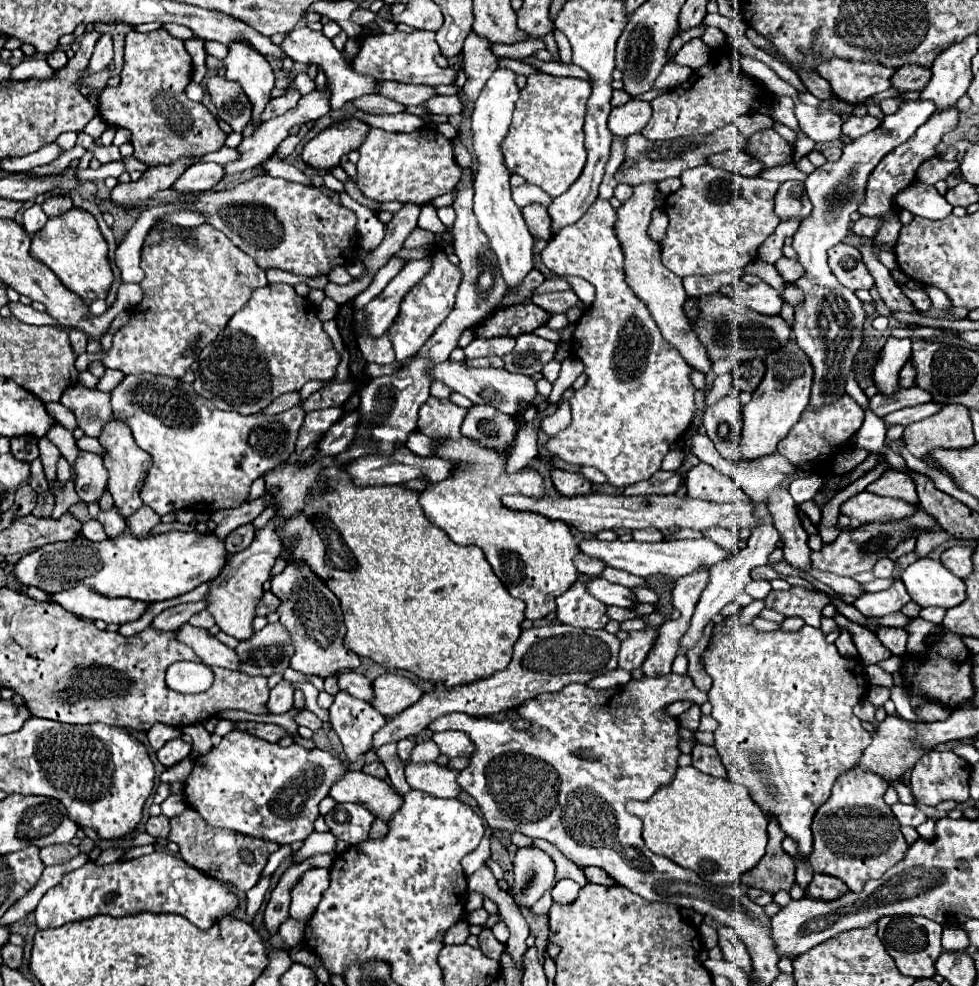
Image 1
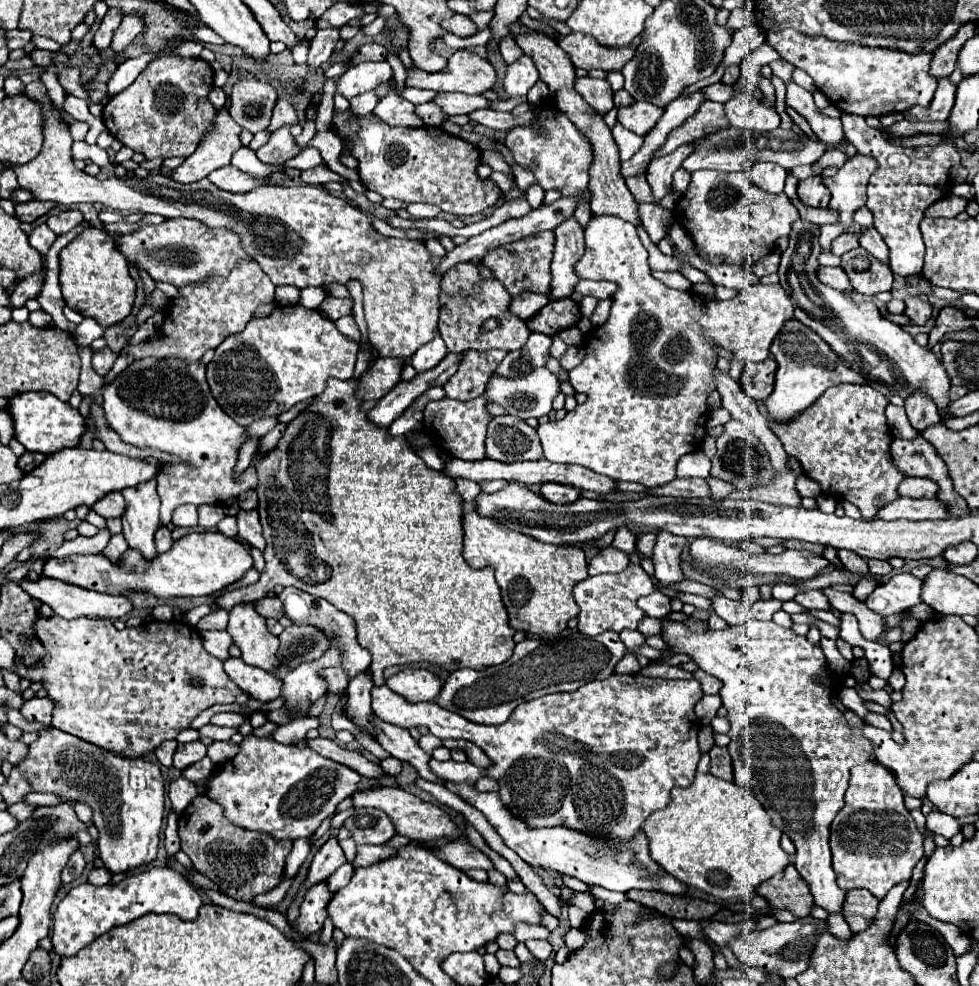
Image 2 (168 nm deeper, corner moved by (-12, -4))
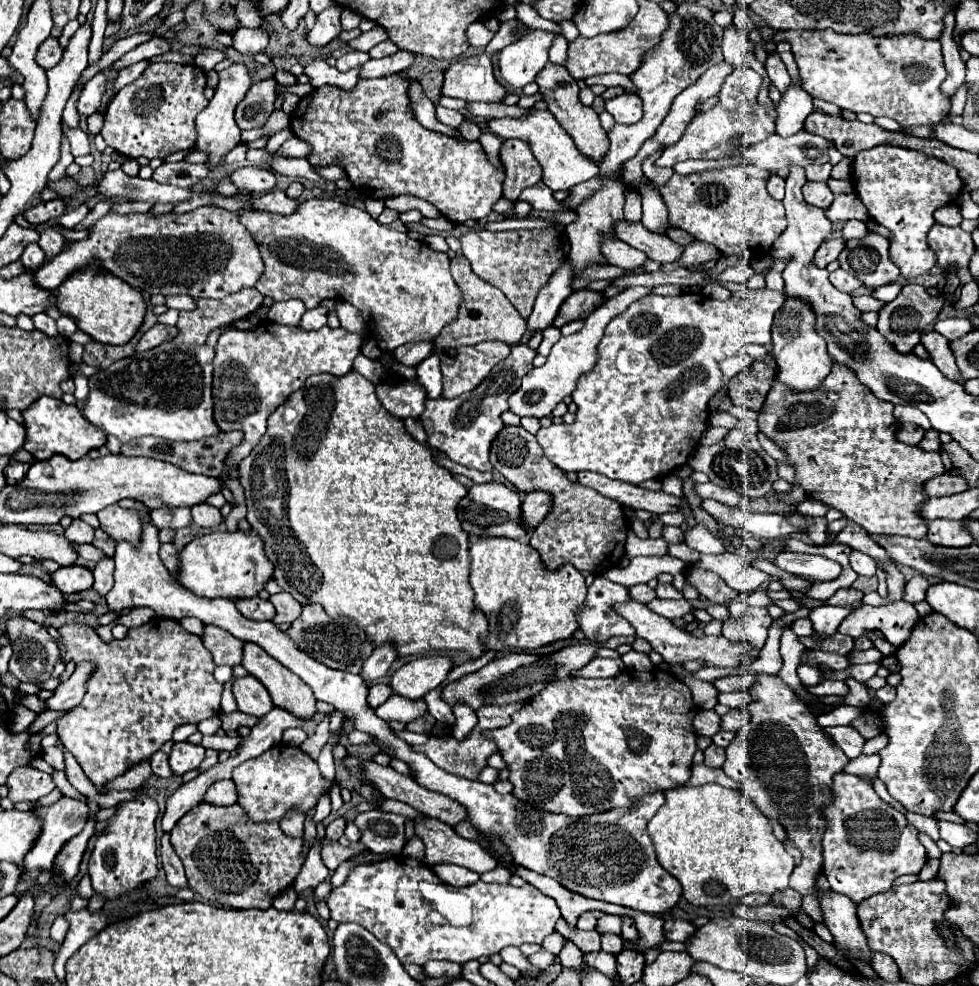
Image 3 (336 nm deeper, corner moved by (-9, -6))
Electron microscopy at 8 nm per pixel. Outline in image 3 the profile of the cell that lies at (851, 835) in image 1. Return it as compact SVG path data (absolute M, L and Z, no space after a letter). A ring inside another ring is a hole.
M839 773L831 787L835 799L825 809L827 831L823 835L823 873L835 893L847 895L853 903L883 893L899 875L917 875L927 861L919 831L885 803L871 783L857 775Z

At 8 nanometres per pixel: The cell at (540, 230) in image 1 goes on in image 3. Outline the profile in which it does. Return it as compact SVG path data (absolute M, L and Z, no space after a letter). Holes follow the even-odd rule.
M531 107L523 117L517 117L517 119L515 117L489 119L487 125L489 125L489 131L495 133L497 137L501 137L501 139L521 139L521 141L525 141L531 147L531 151L535 153L541 167L543 167L543 183L553 191L569 191L577 183L583 183L583 181L587 181L587 179L591 179L593 175L599 173L599 167L591 159L585 159L577 151L571 135L557 123L557 119L549 111L539 111L539 109Z

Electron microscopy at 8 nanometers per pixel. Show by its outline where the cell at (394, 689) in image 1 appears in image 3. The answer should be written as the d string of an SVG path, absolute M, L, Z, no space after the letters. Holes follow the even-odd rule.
M443 655L413 659L405 663L399 671L395 671L389 685L393 693L401 697L423 699L429 691L433 691L447 679L451 667L451 661Z

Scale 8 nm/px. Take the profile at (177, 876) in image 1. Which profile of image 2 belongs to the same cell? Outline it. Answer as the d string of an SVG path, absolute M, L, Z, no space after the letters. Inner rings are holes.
M152 867L150 871L142 871L126 877L118 885L102 885L94 887L90 883L82 883L74 887L56 907L54 911L54 929L52 943L54 953L58 957L72 957L80 949L88 947L94 939L110 931L112 927L126 925L148 913L172 913L180 919L196 919L198 909L202 907L202 899L196 887L192 887L180 873L170 867Z

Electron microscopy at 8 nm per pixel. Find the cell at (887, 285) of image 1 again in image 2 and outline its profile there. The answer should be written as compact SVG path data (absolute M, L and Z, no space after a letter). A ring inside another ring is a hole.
M862 227L858 235L860 235L860 237L858 237L860 247L864 247L866 251L870 251L876 259L888 263L888 249L886 249L886 243L882 241L880 233L878 233L874 227Z

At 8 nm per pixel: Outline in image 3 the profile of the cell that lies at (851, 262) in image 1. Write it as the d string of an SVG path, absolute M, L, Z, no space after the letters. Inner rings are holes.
M867 233L865 239L847 241L845 251L839 255L839 265L873 291L899 277L897 267L889 263L887 249L889 245L885 237Z

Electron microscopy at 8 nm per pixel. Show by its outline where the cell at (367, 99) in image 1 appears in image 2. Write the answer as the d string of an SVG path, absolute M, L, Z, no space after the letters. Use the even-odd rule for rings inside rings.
M424 103L416 107L416 115L424 121L424 125L428 127L440 127L440 123L444 123L448 119L448 115L436 105L436 103Z

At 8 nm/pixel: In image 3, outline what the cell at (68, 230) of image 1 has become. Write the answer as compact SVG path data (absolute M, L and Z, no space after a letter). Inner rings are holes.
M97 261L77 269L77 273L69 275L61 287L57 287L57 309L71 317L81 331L91 335L93 341L123 345L127 343L143 323L145 301L139 291L135 291L129 283L121 281L109 271L103 271L103 265Z

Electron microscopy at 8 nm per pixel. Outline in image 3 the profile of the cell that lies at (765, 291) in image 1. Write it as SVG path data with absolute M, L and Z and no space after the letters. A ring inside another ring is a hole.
M743 289L727 301L715 301L699 293L681 293L675 297L647 295L633 303L625 313L611 319L597 345L595 367L581 375L573 391L577 403L575 423L541 427L537 441L545 457L563 471L595 471L609 479L641 485L647 479L661 479L683 467L701 433L707 429L709 397L723 385L719 361L739 353L747 343L767 345L771 339L773 317L783 307L785 295L771 289Z

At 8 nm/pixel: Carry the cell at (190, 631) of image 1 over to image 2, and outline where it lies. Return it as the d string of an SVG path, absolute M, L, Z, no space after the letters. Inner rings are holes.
M230 657L224 663L224 671L228 673L228 677L244 691L250 695L250 699L268 703L280 697L280 687L282 681L278 677L274 677L272 673L266 673L262 669L250 667L246 665L242 659L234 659Z

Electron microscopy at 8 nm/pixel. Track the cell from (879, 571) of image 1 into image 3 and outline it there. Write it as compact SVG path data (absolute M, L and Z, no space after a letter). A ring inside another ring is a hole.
M851 551L849 561L851 561L851 567L853 567L853 571L855 571L857 575L873 577L875 571L877 571L877 563L875 563L869 555L865 555L865 553L861 553L861 551Z

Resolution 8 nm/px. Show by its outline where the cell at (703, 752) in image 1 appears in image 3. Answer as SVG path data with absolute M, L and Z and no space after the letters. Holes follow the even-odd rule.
M709 745L705 749L705 761L703 761L707 767L717 767L721 769L723 763L725 763L725 749L717 747L717 745Z

